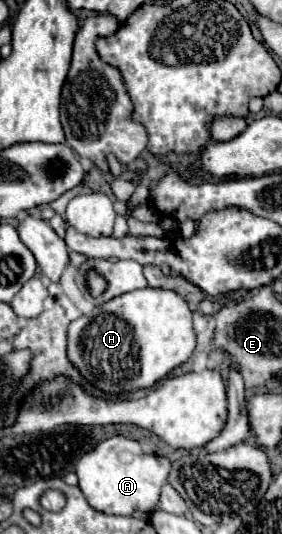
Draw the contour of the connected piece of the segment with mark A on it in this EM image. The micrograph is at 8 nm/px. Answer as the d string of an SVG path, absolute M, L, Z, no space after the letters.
M114 435L100 441L92 451L84 453L76 463L78 487L86 501L102 513L132 515L134 511L150 513L160 501L160 489L166 483L170 461L162 455L146 453L136 439Z

